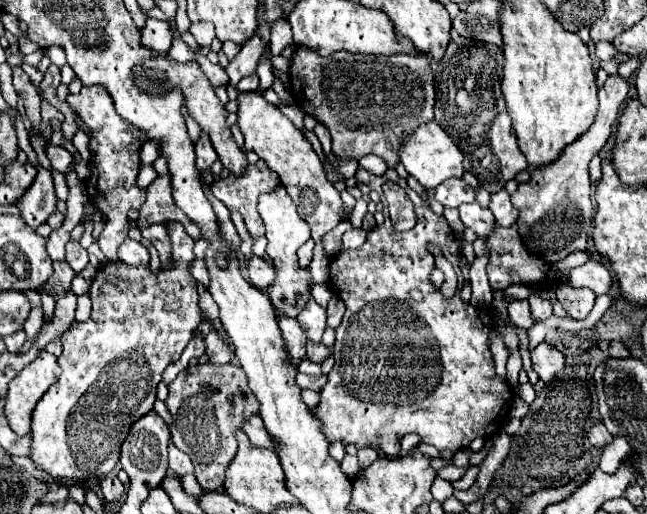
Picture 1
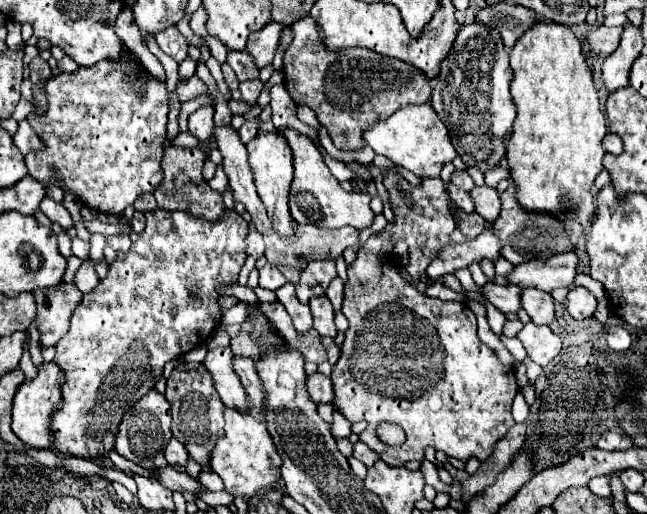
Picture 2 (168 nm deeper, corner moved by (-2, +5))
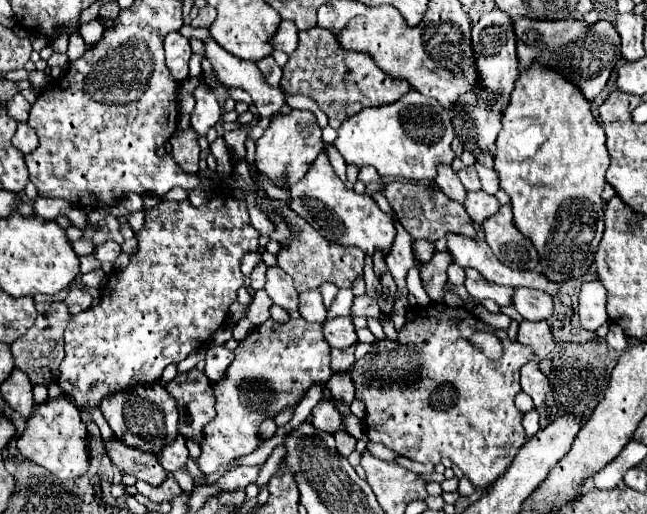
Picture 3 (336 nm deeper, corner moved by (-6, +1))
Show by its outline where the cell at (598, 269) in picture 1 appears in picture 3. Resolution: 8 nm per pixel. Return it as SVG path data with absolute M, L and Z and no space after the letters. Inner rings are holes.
M446 235L448 237L448 251L452 253L454 263L458 263L464 269L478 269L482 277L486 277L490 283L496 285L510 285L510 287L530 287L546 291L548 295L558 295L560 283L550 283L550 279L544 279L542 273L536 271L516 271L506 267L496 259L496 255L490 251L486 241L474 241L464 235Z

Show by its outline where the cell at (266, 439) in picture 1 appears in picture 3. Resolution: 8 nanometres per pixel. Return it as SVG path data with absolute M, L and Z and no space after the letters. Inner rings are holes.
M208 345L206 349L206 377L216 383L218 379L222 379L222 375L226 375L226 367L230 367L230 363L234 361L234 353L222 345Z

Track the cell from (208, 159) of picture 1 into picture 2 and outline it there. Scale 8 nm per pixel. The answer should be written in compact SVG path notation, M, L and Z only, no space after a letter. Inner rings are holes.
M206 105L188 117L188 129L190 129L190 133L194 133L198 137L200 143L206 143L212 137L212 131L214 131L212 115L214 115L214 107Z

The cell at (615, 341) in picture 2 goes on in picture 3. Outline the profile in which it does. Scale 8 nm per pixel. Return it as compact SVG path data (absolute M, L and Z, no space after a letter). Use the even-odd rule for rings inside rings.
M610 323L610 333L606 335L606 341L608 341L608 345L612 347L612 349L616 349L616 351L626 351L626 347L630 345L628 343L628 335L622 331L622 327L620 325L616 325L616 323Z

